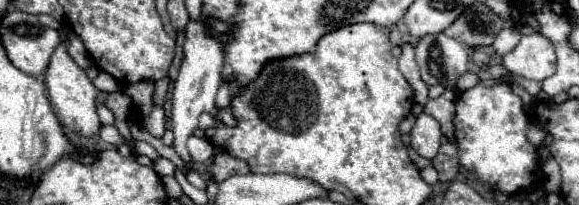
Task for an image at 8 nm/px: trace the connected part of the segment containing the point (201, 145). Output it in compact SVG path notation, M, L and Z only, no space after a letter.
M194 135L188 139L188 151L190 151L192 159L198 163L204 163L204 161L212 159L212 155L214 155L214 147L210 145L210 141L204 137L202 139L194 137Z

